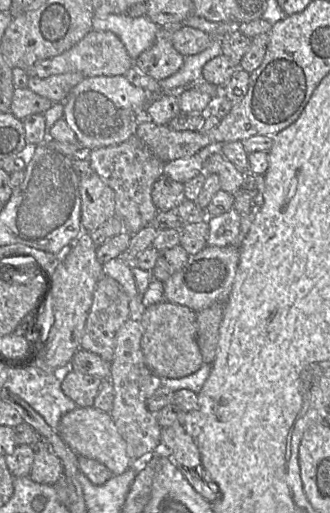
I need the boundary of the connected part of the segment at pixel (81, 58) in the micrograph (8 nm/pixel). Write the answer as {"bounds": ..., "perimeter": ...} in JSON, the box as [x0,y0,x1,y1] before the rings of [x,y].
{"bounds":[26,31,135,78],"perimeter":[[[90,31],[77,44],[60,55],[36,62],[26,69],[29,77],[45,78],[69,72],[80,72],[85,77],[124,76],[135,65],[117,35],[110,31]]]}

